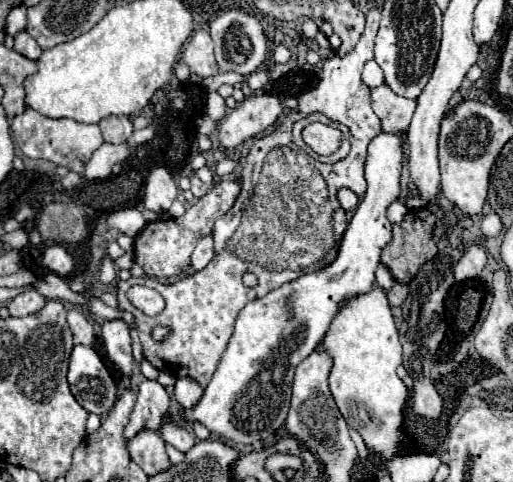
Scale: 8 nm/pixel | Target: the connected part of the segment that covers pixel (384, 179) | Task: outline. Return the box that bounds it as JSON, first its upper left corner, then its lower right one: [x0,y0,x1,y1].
[185,133,405,443]

